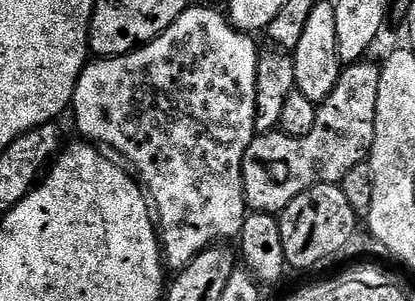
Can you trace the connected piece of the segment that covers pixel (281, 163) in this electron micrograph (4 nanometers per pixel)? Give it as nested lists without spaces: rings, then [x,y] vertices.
[[[350,63],[341,70],[334,96],[318,105],[316,124],[308,135],[289,137],[287,133],[271,131],[255,136],[242,164],[244,195],[253,212],[281,214],[296,195],[317,185],[341,183],[352,167],[369,158],[382,70],[377,64],[366,64]]]

